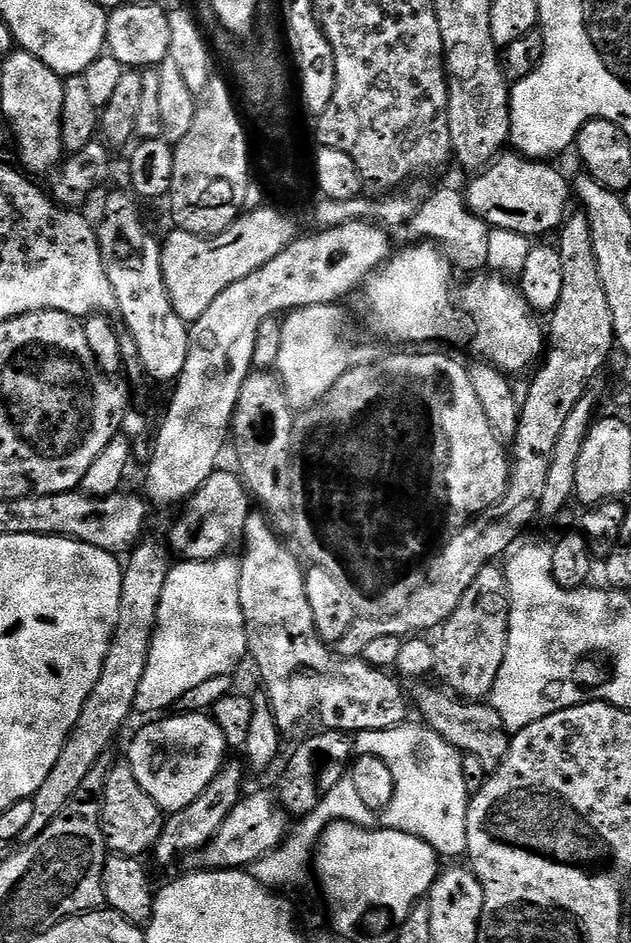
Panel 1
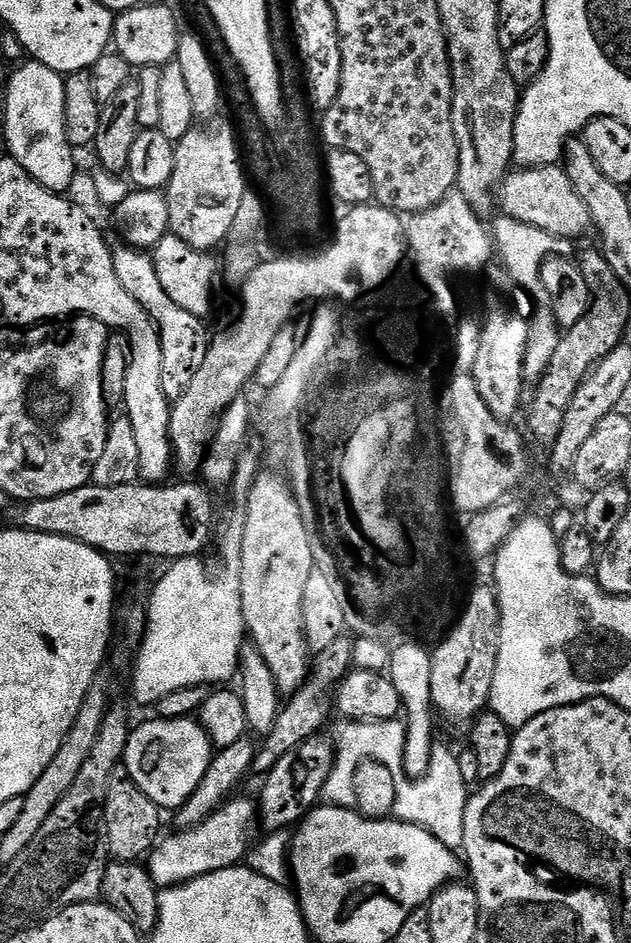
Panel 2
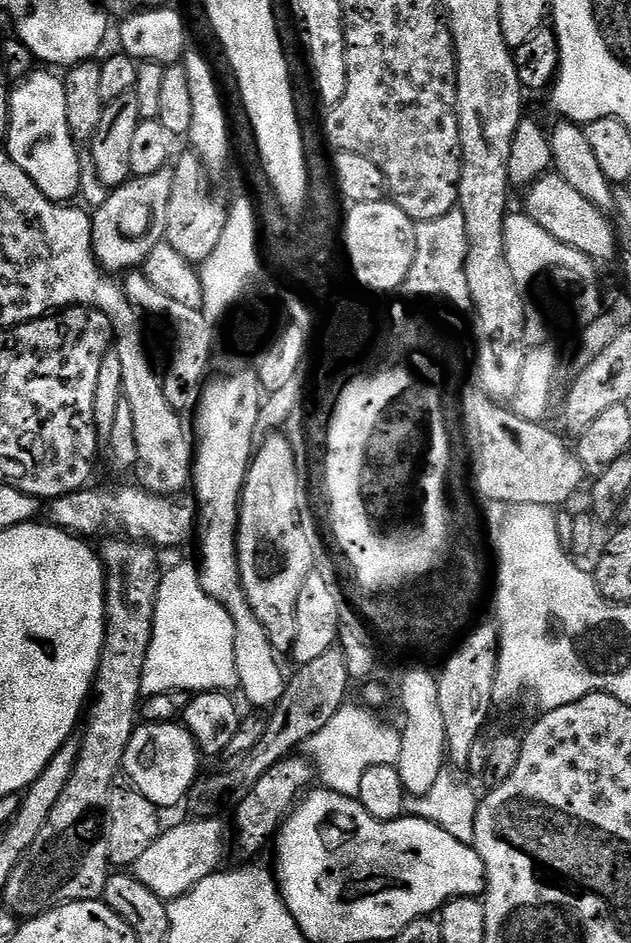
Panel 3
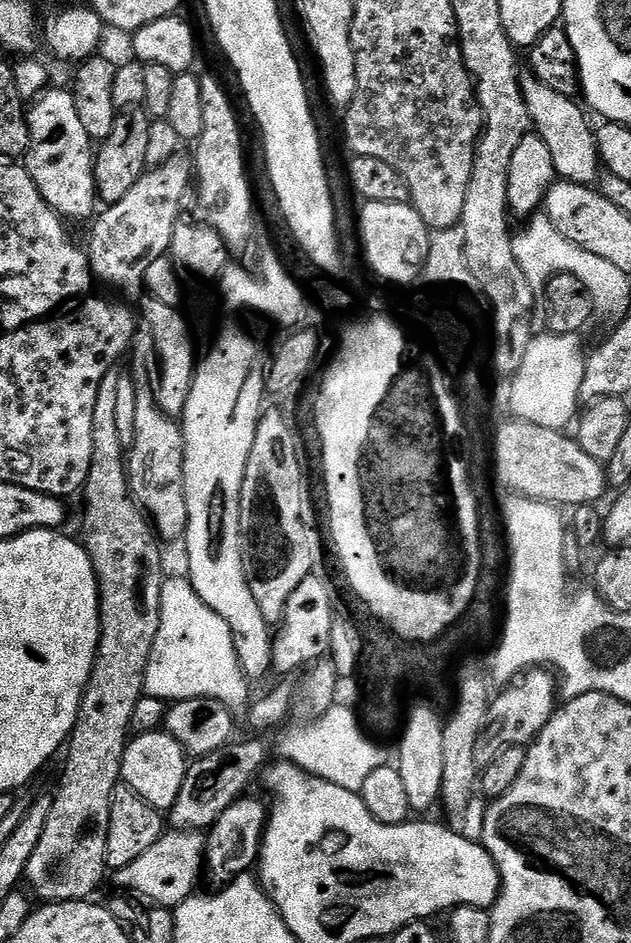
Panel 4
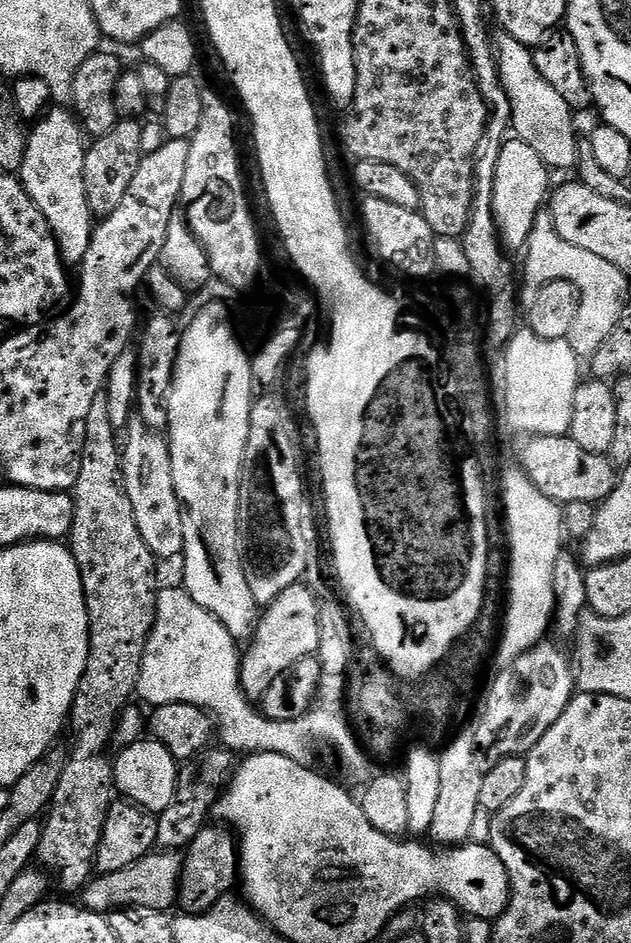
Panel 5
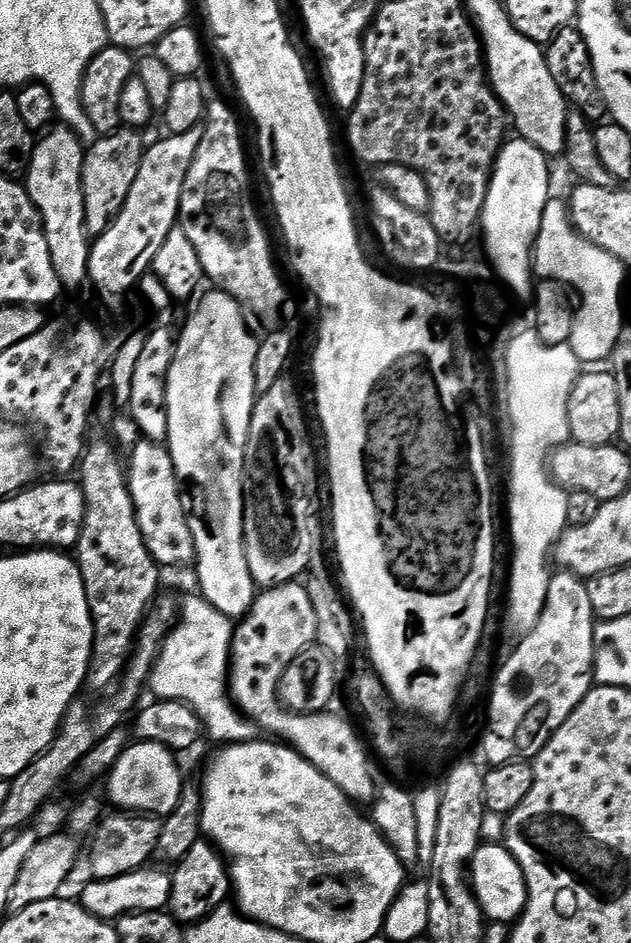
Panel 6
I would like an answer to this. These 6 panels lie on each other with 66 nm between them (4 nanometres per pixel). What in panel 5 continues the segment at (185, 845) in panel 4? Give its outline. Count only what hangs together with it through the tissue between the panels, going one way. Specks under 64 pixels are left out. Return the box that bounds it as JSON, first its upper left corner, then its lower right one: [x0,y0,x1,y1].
[82,850,181,914]

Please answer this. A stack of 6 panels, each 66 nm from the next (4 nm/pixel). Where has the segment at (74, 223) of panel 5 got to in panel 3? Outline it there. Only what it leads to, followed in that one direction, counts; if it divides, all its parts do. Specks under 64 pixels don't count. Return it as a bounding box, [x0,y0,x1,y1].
[6,70,80,202]

